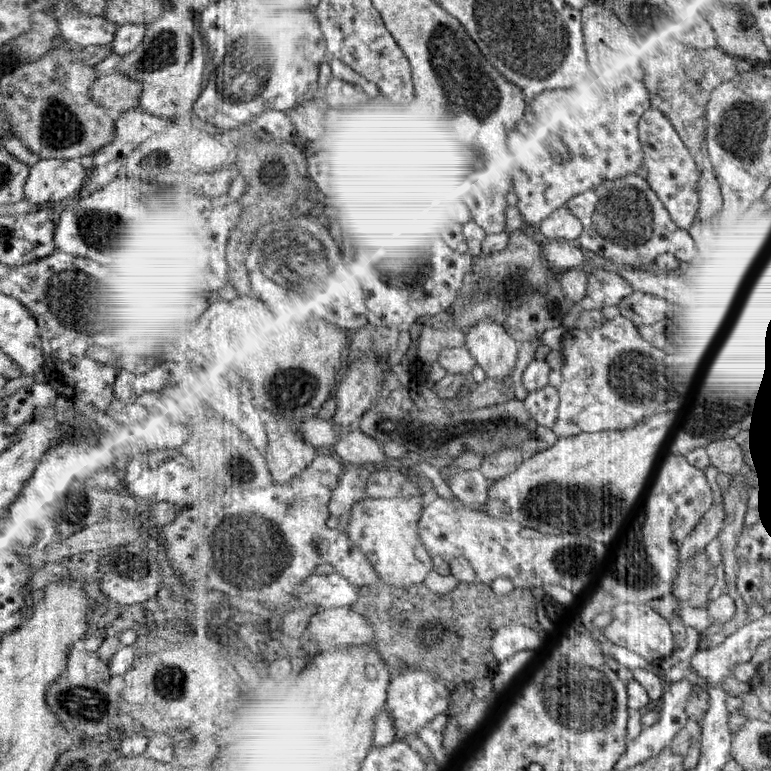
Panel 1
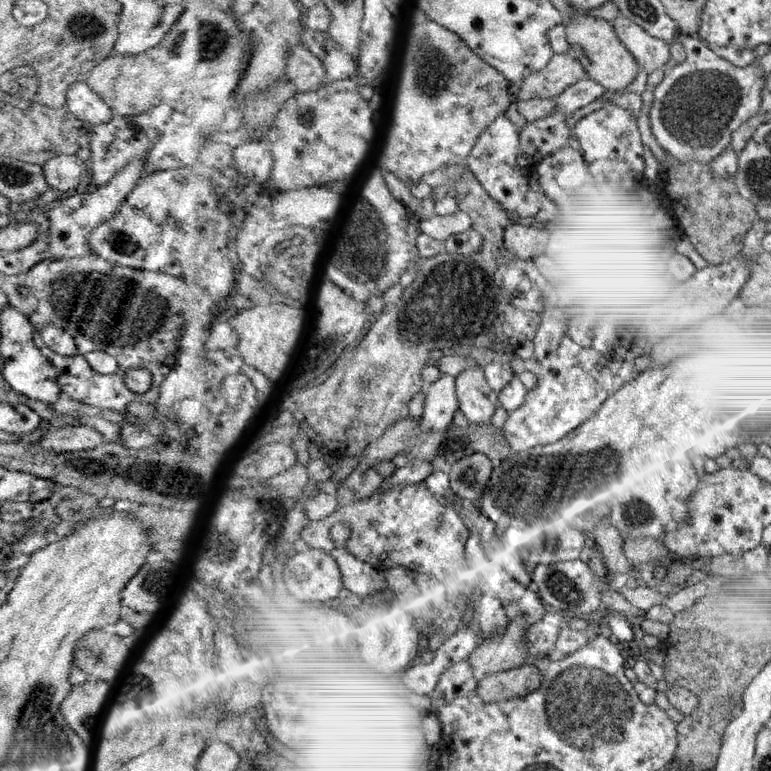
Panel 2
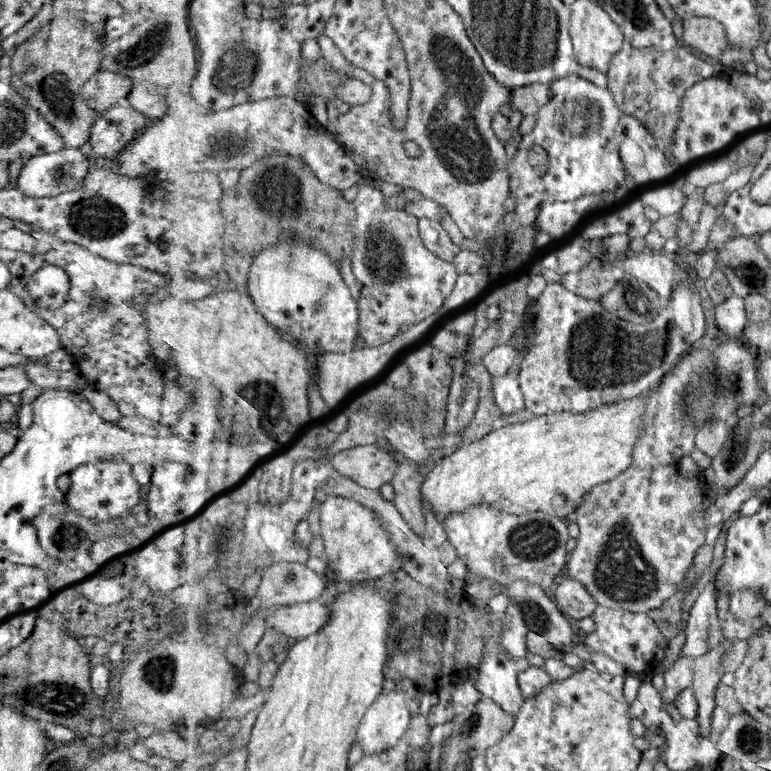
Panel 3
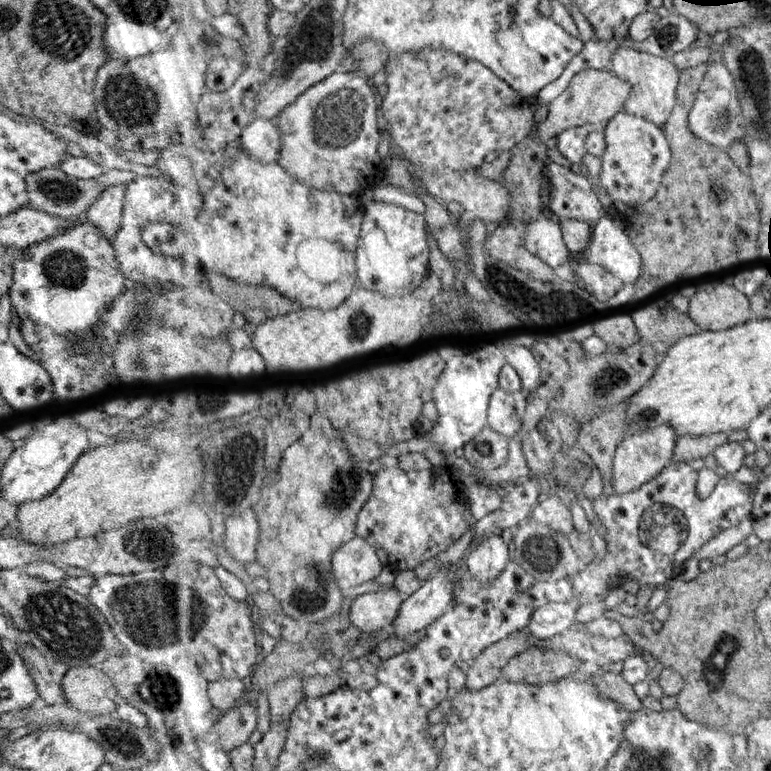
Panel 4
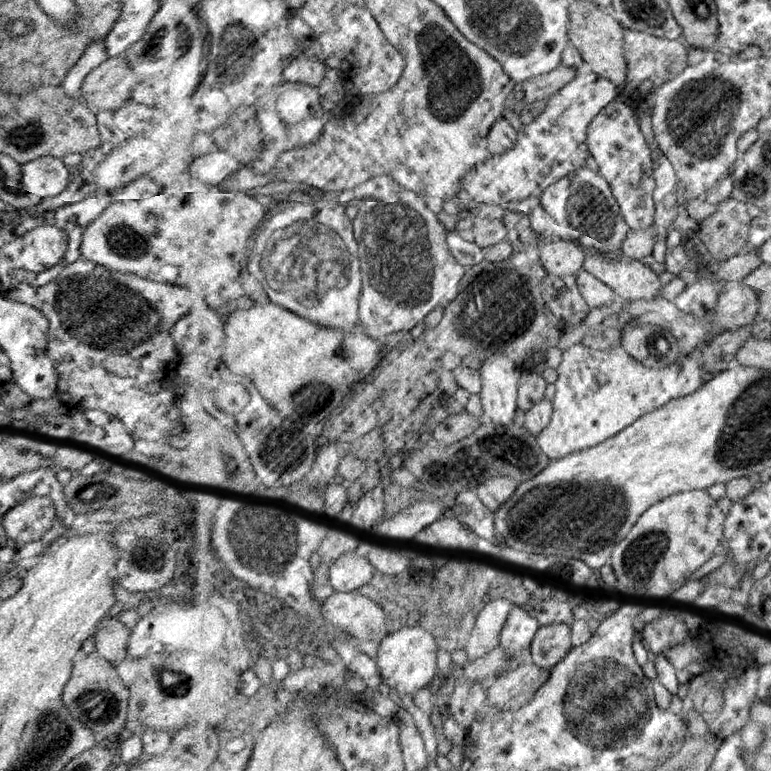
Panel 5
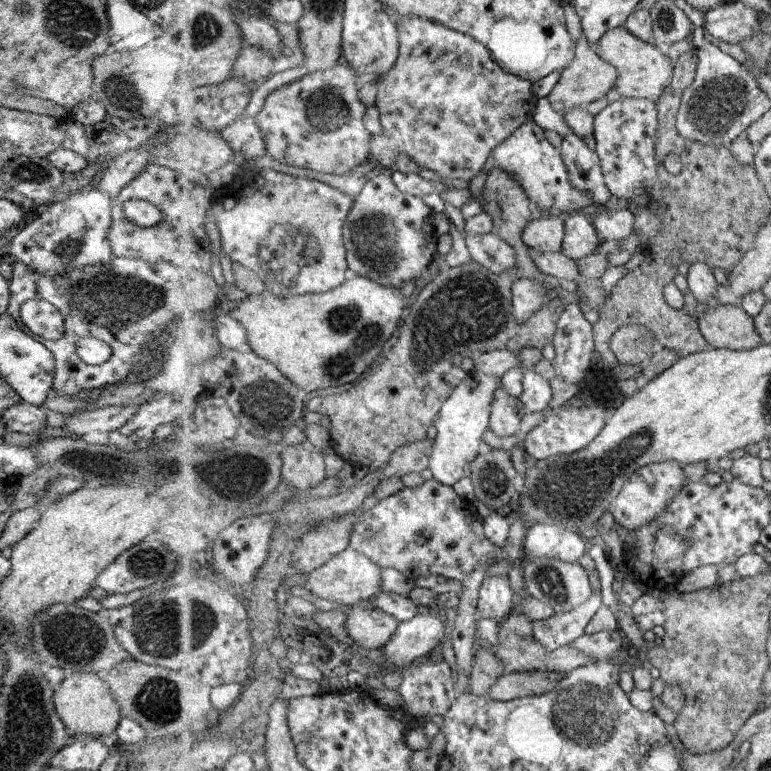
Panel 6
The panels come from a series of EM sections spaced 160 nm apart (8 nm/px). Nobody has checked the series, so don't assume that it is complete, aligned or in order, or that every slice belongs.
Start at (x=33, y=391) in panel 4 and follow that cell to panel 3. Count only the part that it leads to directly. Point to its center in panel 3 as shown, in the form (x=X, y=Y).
(x=3, y=319)

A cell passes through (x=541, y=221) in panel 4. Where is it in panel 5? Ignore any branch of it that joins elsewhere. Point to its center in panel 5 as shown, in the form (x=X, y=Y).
(x=561, y=257)

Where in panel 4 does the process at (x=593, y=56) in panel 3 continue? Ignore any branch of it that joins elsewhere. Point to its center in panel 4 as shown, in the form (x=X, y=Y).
(x=654, y=81)

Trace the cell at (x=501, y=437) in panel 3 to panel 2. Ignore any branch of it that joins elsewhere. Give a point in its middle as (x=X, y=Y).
(x=677, y=418)

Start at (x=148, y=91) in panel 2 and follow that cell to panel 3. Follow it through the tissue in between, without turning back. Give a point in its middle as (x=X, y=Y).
(x=104, y=90)

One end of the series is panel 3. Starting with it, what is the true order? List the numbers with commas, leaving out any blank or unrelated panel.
3, 1, 5, 2, 6, 4

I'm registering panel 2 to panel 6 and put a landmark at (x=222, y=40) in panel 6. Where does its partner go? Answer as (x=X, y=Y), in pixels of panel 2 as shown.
(x=234, y=51)

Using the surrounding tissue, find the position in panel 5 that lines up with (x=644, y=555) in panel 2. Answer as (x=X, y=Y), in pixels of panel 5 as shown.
(x=652, y=583)

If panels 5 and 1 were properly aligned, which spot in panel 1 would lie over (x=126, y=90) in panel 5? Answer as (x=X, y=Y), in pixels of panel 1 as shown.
(x=137, y=93)

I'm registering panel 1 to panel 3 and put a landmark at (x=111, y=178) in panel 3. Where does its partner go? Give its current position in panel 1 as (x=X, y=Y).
(x=115, y=188)

